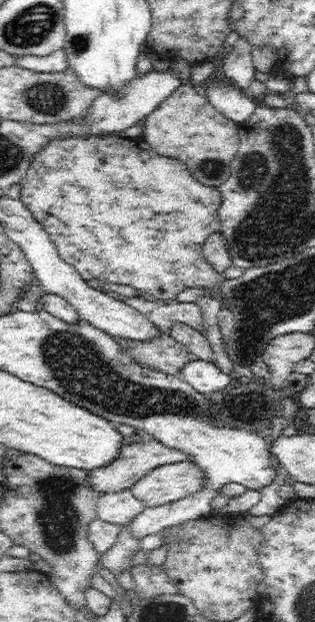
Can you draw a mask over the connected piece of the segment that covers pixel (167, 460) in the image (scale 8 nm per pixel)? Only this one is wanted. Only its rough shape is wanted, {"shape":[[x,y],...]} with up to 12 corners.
{"shape":[[155,438],[89,471],[100,495],[131,490],[154,468],[190,460]]}

